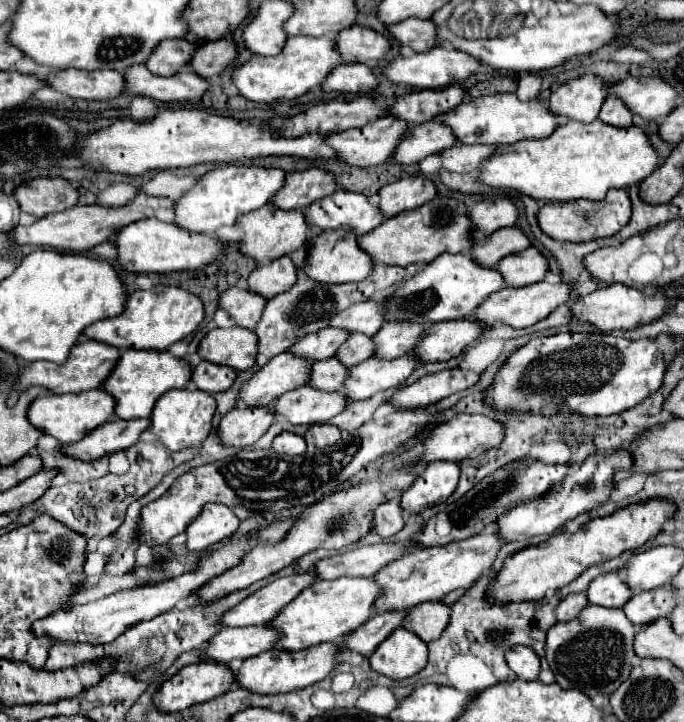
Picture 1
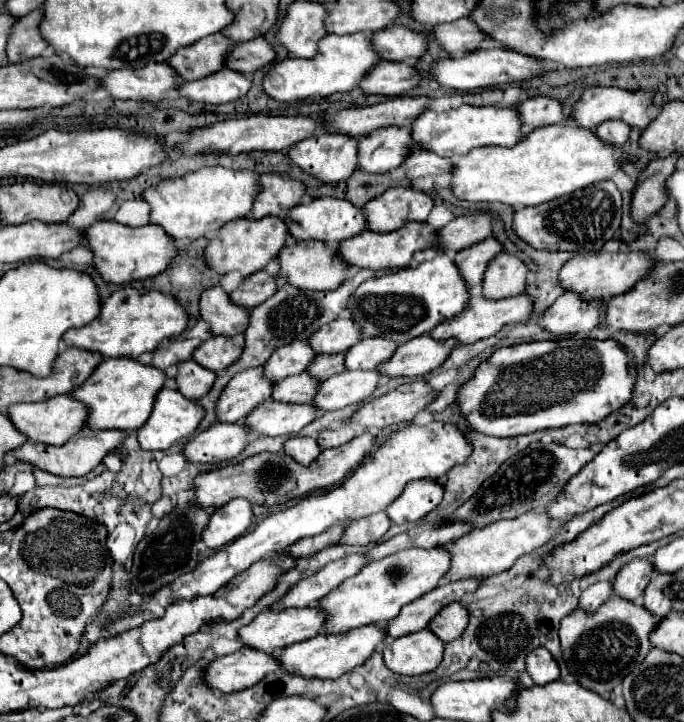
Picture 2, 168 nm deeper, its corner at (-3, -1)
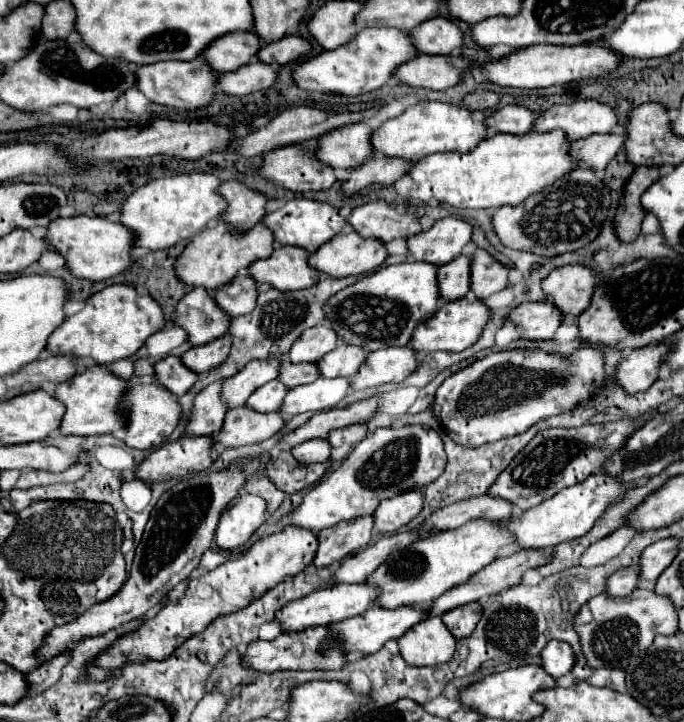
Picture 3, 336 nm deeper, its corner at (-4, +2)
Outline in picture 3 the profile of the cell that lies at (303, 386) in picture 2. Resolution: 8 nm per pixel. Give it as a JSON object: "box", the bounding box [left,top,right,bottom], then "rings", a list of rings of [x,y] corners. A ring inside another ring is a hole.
{"box":[247,380,289,412],"rings":[[[271,380],[269,384],[263,384],[249,396],[247,408],[255,412],[275,412],[281,406],[281,400],[287,392],[289,390],[279,380]]]}

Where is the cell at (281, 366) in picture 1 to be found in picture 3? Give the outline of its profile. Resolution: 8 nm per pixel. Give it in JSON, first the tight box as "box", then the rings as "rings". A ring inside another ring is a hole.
{"box":[185,380,227,436],"rings":[[[221,380],[209,384],[193,400],[191,416],[185,424],[185,436],[209,436],[223,424],[227,408],[221,402]]]}

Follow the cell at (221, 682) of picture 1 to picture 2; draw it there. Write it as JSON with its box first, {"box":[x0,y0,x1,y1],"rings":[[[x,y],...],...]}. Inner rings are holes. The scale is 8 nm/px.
{"box":[204,647,278,693],"rings":[[[242,647],[236,653],[216,657],[204,673],[204,683],[222,693],[232,693],[256,685],[262,677],[274,673],[276,669],[278,663],[274,655]]]}

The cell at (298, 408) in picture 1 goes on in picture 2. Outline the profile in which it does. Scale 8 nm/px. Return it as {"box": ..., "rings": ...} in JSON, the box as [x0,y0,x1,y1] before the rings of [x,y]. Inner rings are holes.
{"box":[246,399,318,435],"rings":[[[268,399],[260,403],[248,417],[246,425],[254,435],[296,435],[308,423],[318,417],[316,407],[312,403],[298,405],[298,403],[276,403]]]}

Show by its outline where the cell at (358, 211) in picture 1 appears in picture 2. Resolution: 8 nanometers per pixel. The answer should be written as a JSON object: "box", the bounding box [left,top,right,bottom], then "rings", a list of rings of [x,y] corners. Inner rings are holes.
{"box":[286,197,368,245],"rings":[[[318,197],[318,199],[312,199],[310,203],[300,203],[300,205],[292,207],[292,211],[288,211],[286,223],[288,223],[290,235],[294,239],[298,239],[298,241],[316,239],[316,241],[324,241],[328,245],[338,245],[350,237],[356,237],[368,225],[368,221],[364,219],[364,213],[358,207],[354,207],[350,201],[338,199],[338,197]]]}

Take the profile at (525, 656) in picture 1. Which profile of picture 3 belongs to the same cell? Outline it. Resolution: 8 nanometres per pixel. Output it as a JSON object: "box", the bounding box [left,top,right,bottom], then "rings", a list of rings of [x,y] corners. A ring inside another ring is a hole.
{"box":[541,640,575,678],"rings":[[[559,640],[547,642],[547,646],[541,652],[541,658],[543,658],[545,672],[551,674],[553,678],[561,678],[575,664],[575,654],[573,654],[571,646],[567,642],[559,642]]]}

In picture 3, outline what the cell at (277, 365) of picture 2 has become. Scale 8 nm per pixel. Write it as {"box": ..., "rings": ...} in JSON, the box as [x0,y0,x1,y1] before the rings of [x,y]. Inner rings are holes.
{"box":[221,358,281,408],"rings":[[[277,358],[249,362],[245,368],[241,368],[241,372],[237,372],[237,376],[231,376],[229,380],[223,380],[221,402],[227,408],[243,406],[253,390],[257,390],[259,386],[277,378],[279,364],[281,362]]]}

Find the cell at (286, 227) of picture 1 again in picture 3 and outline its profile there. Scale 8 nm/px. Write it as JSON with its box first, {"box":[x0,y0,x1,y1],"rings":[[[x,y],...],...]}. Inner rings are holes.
{"box":[175,222,273,292],"rings":[[[217,222],[215,226],[207,226],[205,230],[197,232],[197,236],[189,240],[189,244],[175,262],[175,272],[185,286],[193,288],[203,286],[205,290],[211,292],[223,284],[229,284],[239,270],[247,268],[257,258],[267,258],[271,252],[273,252],[273,234],[263,224],[257,224],[245,234],[237,234],[229,232],[225,224]]]}

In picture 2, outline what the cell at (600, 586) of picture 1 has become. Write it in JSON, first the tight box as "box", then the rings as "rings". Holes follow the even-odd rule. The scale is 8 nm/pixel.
{"box":[612,559,654,605],"rings":[[[650,559],[630,561],[628,565],[624,565],[618,571],[616,579],[612,581],[614,595],[620,595],[620,597],[632,601],[634,605],[642,605],[642,595],[644,595],[646,585],[650,583],[652,573],[654,573],[654,569],[652,569]]]}

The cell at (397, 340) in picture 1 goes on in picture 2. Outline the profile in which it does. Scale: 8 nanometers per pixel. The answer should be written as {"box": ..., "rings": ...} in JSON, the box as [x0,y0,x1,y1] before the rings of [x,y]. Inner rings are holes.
{"box":[346,339,396,369],"rings":[[[362,339],[346,351],[346,369],[376,369],[396,351],[392,339]]]}

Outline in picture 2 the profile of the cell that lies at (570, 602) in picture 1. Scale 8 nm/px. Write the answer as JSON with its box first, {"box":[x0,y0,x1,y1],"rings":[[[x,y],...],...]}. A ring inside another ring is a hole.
{"box":[578,583,612,611],"rings":[[[594,583],[580,595],[578,607],[584,611],[596,611],[612,595],[612,583]]]}

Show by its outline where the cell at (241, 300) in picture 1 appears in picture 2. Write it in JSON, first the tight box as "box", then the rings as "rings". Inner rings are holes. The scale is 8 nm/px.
{"box":[200,287,250,335],"rings":[[[212,287],[202,293],[200,315],[210,323],[212,335],[238,335],[246,331],[250,311],[236,307],[222,287]]]}

